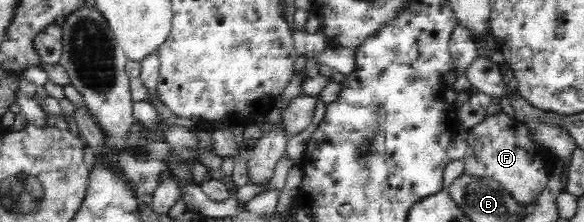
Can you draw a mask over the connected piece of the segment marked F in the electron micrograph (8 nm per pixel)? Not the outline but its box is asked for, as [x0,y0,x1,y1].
[462,110,558,206]

